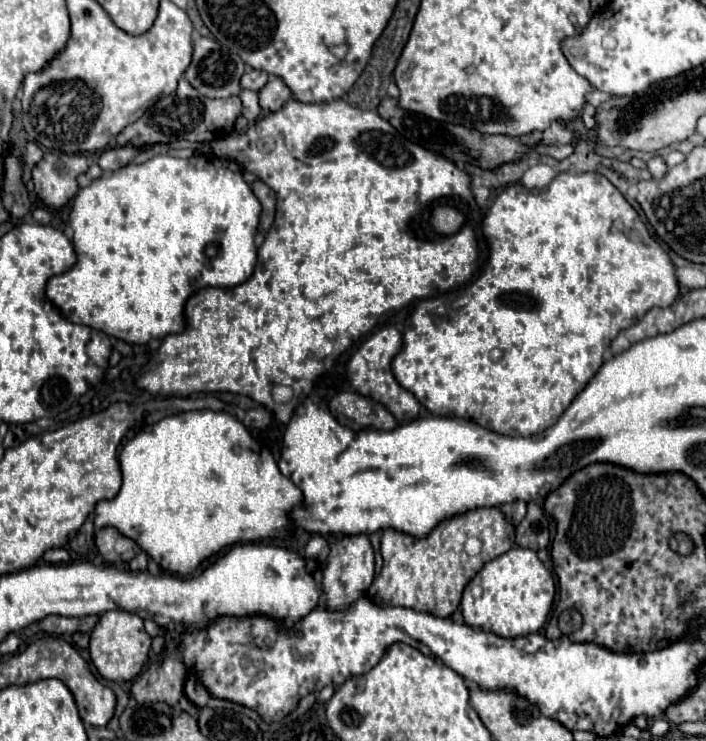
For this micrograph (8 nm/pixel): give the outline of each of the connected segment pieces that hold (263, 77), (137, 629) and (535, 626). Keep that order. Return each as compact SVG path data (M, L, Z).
M249 71L241 77L241 87L251 89L251 91L259 91L265 87L267 79L269 79L269 75L265 71Z
M107 611L101 615L99 623L91 633L91 661L97 667L99 675L107 681L129 681L139 675L143 665L149 659L151 637L143 629L143 619L135 613L125 611Z
M513 547L505 555L485 563L463 591L461 611L467 625L497 633L501 637L519 637L539 631L545 625L557 592L551 571L543 567L533 549Z

